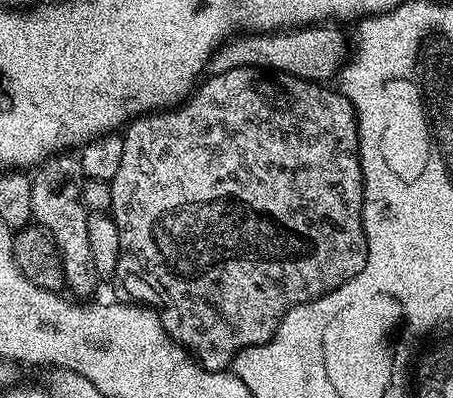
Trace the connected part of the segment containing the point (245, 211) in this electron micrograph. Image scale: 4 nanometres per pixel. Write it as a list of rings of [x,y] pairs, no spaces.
[[[247,66],[231,68],[222,74],[210,73],[176,108],[150,112],[132,119],[124,127],[119,168],[109,182],[111,217],[119,228],[116,277],[121,278],[126,292],[130,294],[128,297],[152,308],[169,337],[189,351],[205,370],[228,371],[240,350],[270,342],[291,308],[314,302],[324,294],[332,294],[363,272],[367,260],[365,225],[361,219],[365,203],[365,179],[361,176],[358,154],[357,113],[351,100],[340,89],[328,90],[328,85],[308,80],[290,81],[284,98],[267,79],[260,76],[265,77]]]

